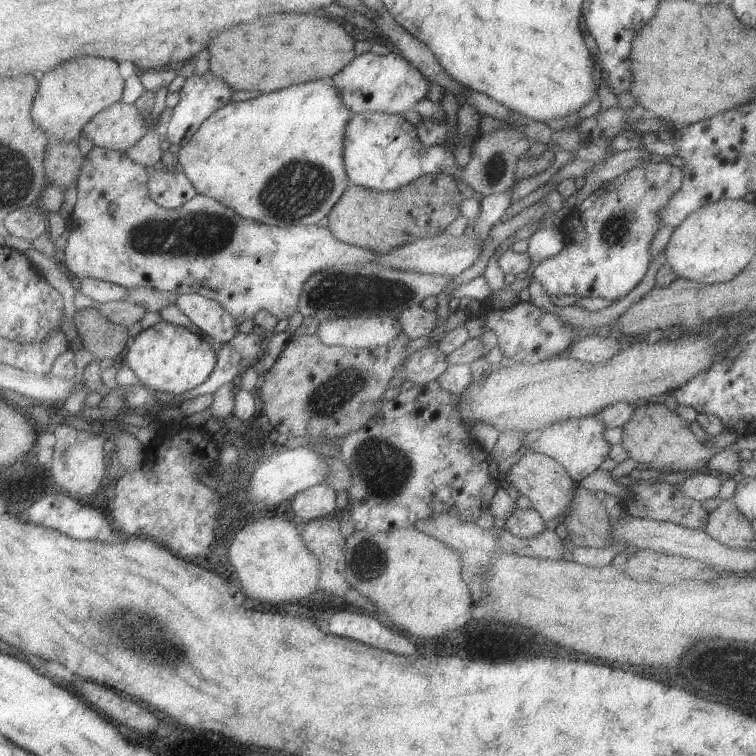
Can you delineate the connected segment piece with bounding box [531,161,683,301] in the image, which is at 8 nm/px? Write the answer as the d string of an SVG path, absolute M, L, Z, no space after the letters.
M643 161L631 170L603 182L597 190L593 190L577 206L578 210L573 212L573 216L569 216L565 220L563 230L573 230L566 233L565 248L557 256L540 262L531 280L539 282L552 299L563 296L563 294L573 294L573 296L579 297L593 296L603 298L603 300L619 300L632 288L635 288L645 276L647 266L651 261L649 244L651 244L655 232L659 230L662 221L659 220L657 214L663 212L669 198L681 186L682 180L683 174L681 174L680 168L667 162Z

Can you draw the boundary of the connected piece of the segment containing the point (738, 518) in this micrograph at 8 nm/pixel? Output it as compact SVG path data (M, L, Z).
M733 498L723 500L717 508L707 513L704 531L729 548L747 550L755 546L750 521L735 508Z

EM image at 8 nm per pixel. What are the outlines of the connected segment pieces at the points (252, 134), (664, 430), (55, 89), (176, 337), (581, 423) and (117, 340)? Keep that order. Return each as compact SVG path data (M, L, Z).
M332 78L327 80L317 79L317 82L307 82L307 84L295 84L295 86L289 86L287 90L265 94L265 96L259 96L259 98L253 98L253 100L233 101L231 104L227 104L227 106L217 110L215 114L209 116L201 124L201 128L197 130L195 138L188 145L180 148L178 162L181 164L183 172L189 177L189 180L195 184L199 194L210 196L215 200L219 200L221 204L234 208L239 216L278 227L316 225L325 216L328 217L330 215L331 210L335 208L340 198L353 184L349 176L347 176L344 157L345 130L347 130L347 124L354 117L354 115L351 116L351 111L349 112L349 110L350 108L347 108L347 104L343 102L341 92L335 88Z
M641 402L635 405L631 419L621 427L620 443L628 456L639 464L647 464L649 469L663 472L697 472L705 468L707 460L718 451L703 446L691 433L688 422L661 403Z
M77 58L71 64L61 64L41 80L41 92L33 102L35 122L52 140L73 142L83 135L83 128L100 112L121 101L126 87L120 63L111 58Z
M161 320L142 330L134 338L126 353L126 364L139 378L140 383L151 390L181 396L209 380L217 366L216 345L202 332L193 332L192 328L189 330L185 326Z
M595 415L587 418L579 418L579 420L567 420L567 422L557 422L551 424L543 430L535 430L529 437L525 439L524 446L527 451L539 452L545 456L551 456L559 464L563 464L567 468L567 472L571 474L577 483L585 480L591 472L599 468L599 464L608 457L610 444L603 438L606 426L597 420Z
M87 307L75 311L75 326L83 347L97 359L117 361L120 352L125 352L129 342L128 326L115 324L99 309Z

